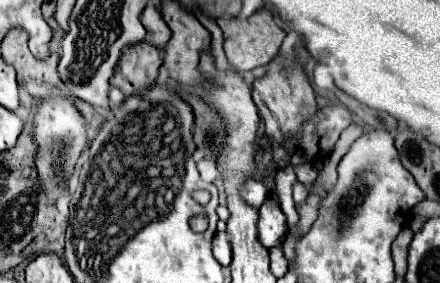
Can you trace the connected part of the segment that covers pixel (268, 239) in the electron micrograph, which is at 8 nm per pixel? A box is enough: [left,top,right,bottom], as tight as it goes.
[258,197,286,247]

